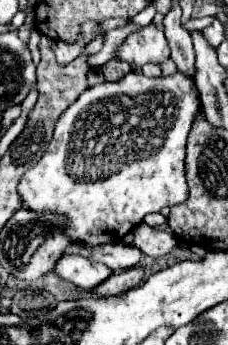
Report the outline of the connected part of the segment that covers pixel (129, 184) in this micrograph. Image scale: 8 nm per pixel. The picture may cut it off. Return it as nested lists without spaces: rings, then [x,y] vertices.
[[[130,72],[122,80],[100,82],[100,84],[86,88],[78,96],[78,100],[56,122],[54,138],[52,138],[46,154],[40,158],[40,162],[36,166],[26,170],[26,174],[22,176],[22,180],[18,184],[18,194],[20,194],[24,208],[38,212],[38,214],[50,212],[50,214],[64,216],[64,224],[62,224],[64,236],[68,240],[72,240],[74,244],[96,246],[96,244],[120,242],[128,232],[132,232],[144,220],[146,214],[160,212],[164,206],[176,206],[188,198],[188,184],[186,184],[186,176],[184,176],[184,156],[186,156],[186,138],[188,138],[188,132],[192,128],[192,120],[194,120],[194,114],[198,112],[198,108],[200,108],[198,90],[196,90],[194,82],[184,78],[184,74],[180,74],[180,72],[176,72],[174,76],[168,76],[168,78],[162,78],[162,76],[160,78],[146,78],[142,72]]]

